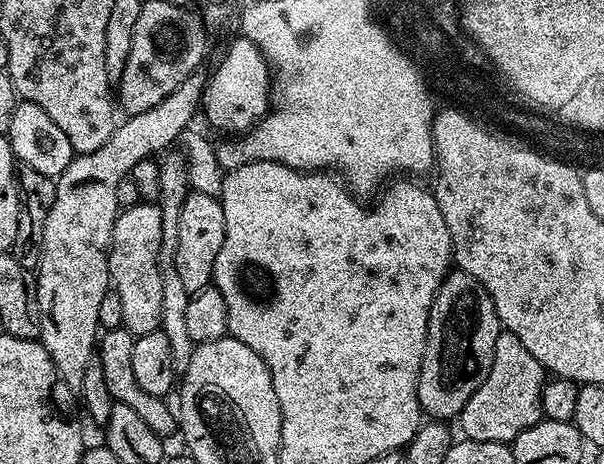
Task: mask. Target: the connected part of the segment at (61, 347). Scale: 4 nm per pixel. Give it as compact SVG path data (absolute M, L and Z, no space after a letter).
M198 69L192 71L190 75L179 85L179 89L175 89L175 93L171 93L167 97L163 97L163 101L159 101L159 105L155 105L151 109L147 109L138 115L130 115L124 121L125 124L114 126L111 137L107 137L107 141L103 145L99 145L99 149L95 149L86 155L77 155L71 165L67 165L67 169L62 175L56 176L57 192L55 193L55 201L51 205L51 209L47 213L47 221L43 225L43 245L41 246L41 261L37 264L35 278L37 281L37 300L39 301L39 313L41 314L41 337L39 342L47 349L47 353L53 362L53 369L58 380L61 379L67 386L73 389L80 388L83 381L83 373L86 372L87 361L95 353L95 346L99 341L99 301L103 301L103 293L107 293L111 289L111 280L109 278L109 246L113 243L113 226L119 214L117 206L117 198L115 197L115 189L119 189L119 181L123 181L132 172L133 166L139 161L156 156L160 147L167 147L177 139L184 136L190 130L189 122L193 118L198 118L201 111L201 99L205 95L207 86L207 75L204 70Z

